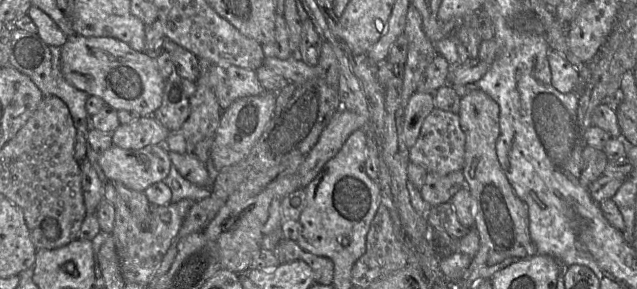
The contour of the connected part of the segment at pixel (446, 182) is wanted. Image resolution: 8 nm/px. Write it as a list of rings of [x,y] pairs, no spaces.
[[[454,171],[447,175],[427,173],[420,192],[422,198],[434,207],[451,202],[454,194],[463,187],[467,186],[462,171]]]

